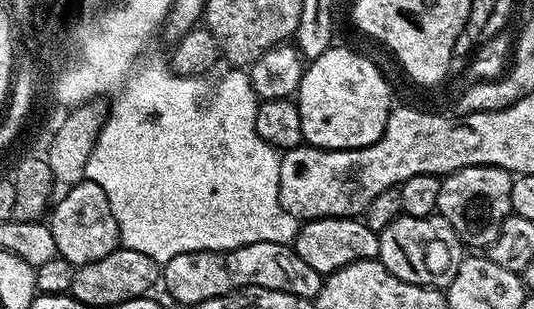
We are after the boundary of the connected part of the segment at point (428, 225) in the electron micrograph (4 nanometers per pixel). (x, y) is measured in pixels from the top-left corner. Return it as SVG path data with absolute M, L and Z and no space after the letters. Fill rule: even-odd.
M436 212L429 216L409 216L400 214L389 228L378 231L379 257L384 268L397 280L405 280L409 284L429 286L446 291L449 284L457 276L457 268L461 268L465 257L463 241L457 236L453 224Z

